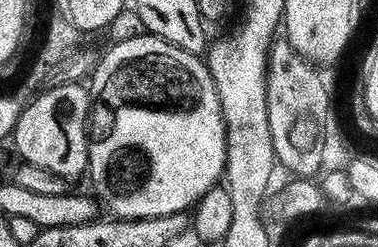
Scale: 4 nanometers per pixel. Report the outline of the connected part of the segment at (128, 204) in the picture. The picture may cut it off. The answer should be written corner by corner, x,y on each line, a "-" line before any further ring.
142,34
131,36
128,40
119,40
107,53
98,57
89,77
89,95
92,99
89,117
89,140
87,149
87,172
91,176
91,188
94,199
101,205
104,213
116,220
152,220
158,216
172,216
178,212
194,209
209,189
216,187
224,175
226,166
226,126
222,118
221,102
218,100
217,86
211,77
206,63
196,53
186,52
159,36

